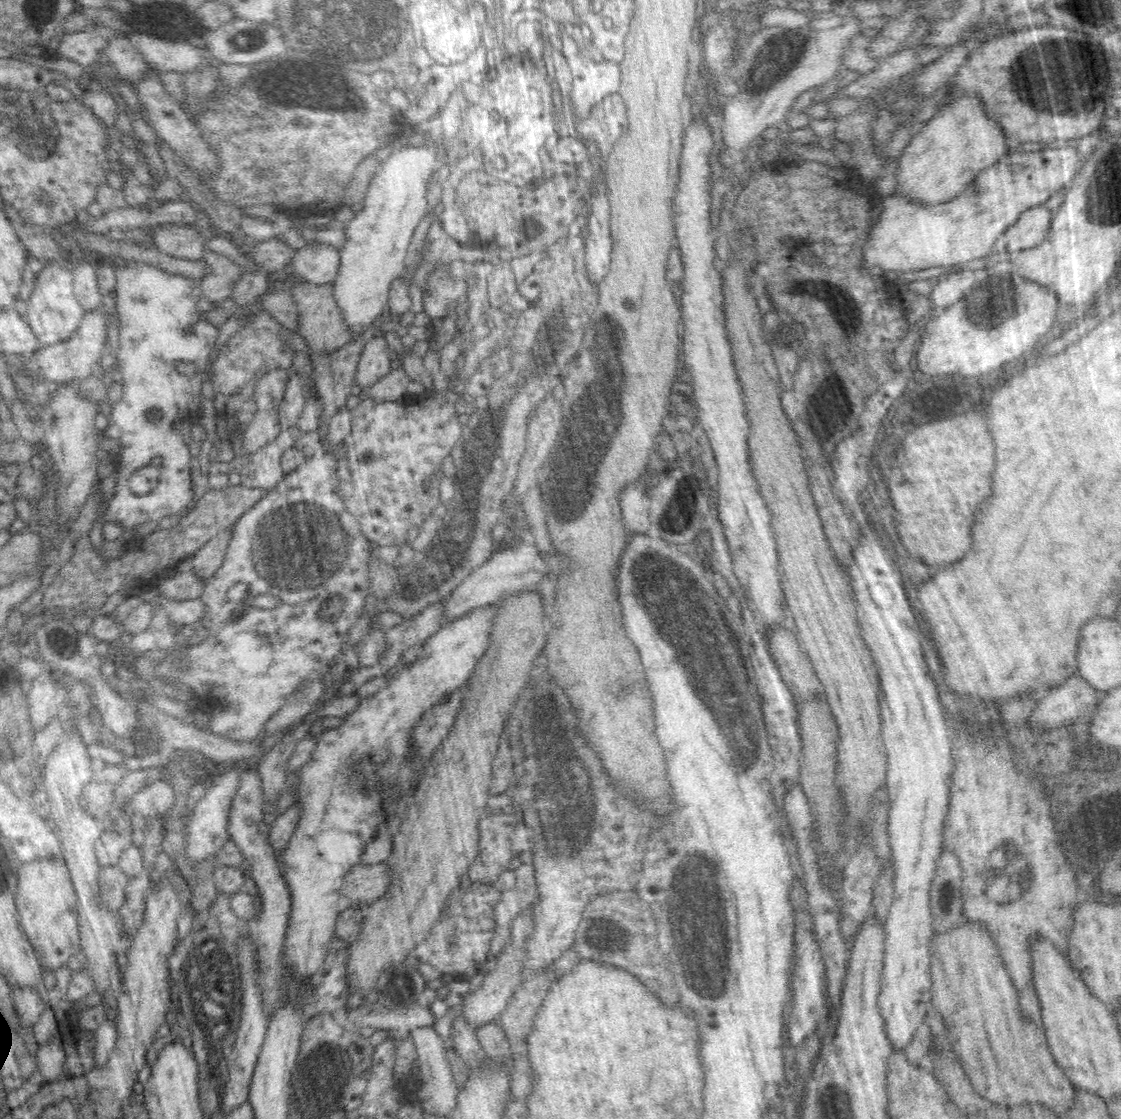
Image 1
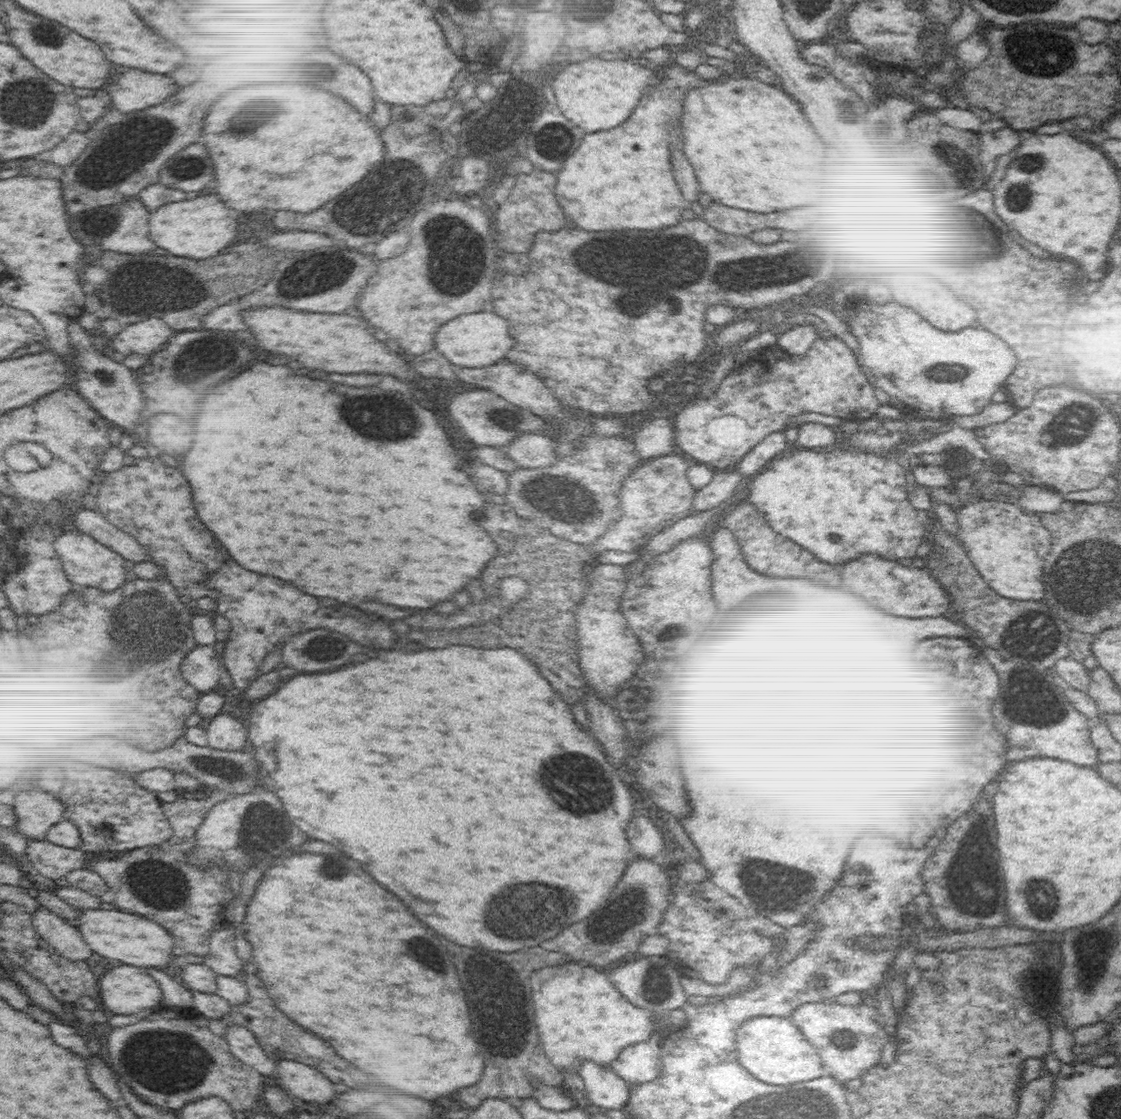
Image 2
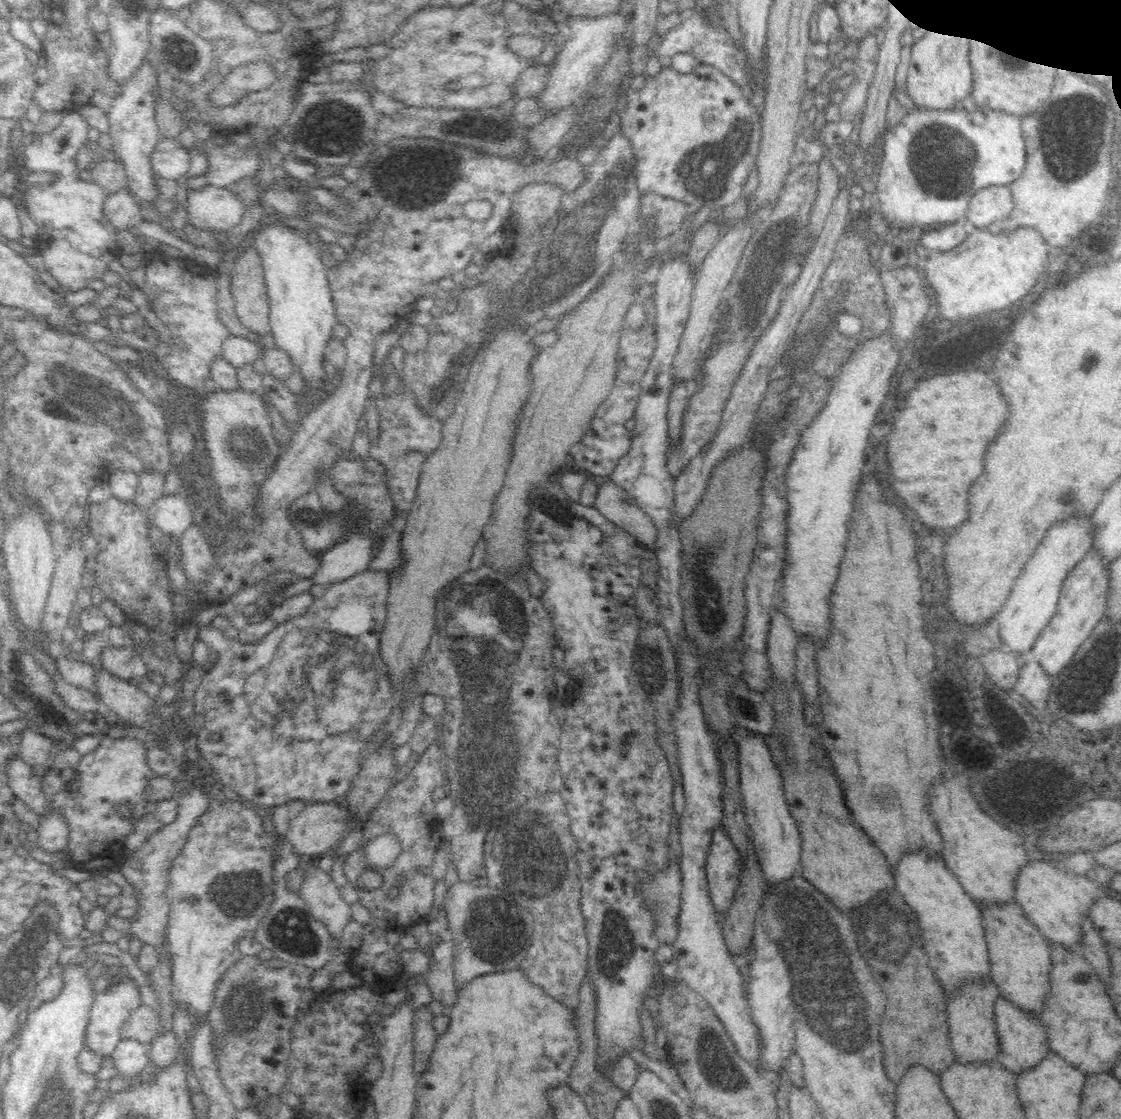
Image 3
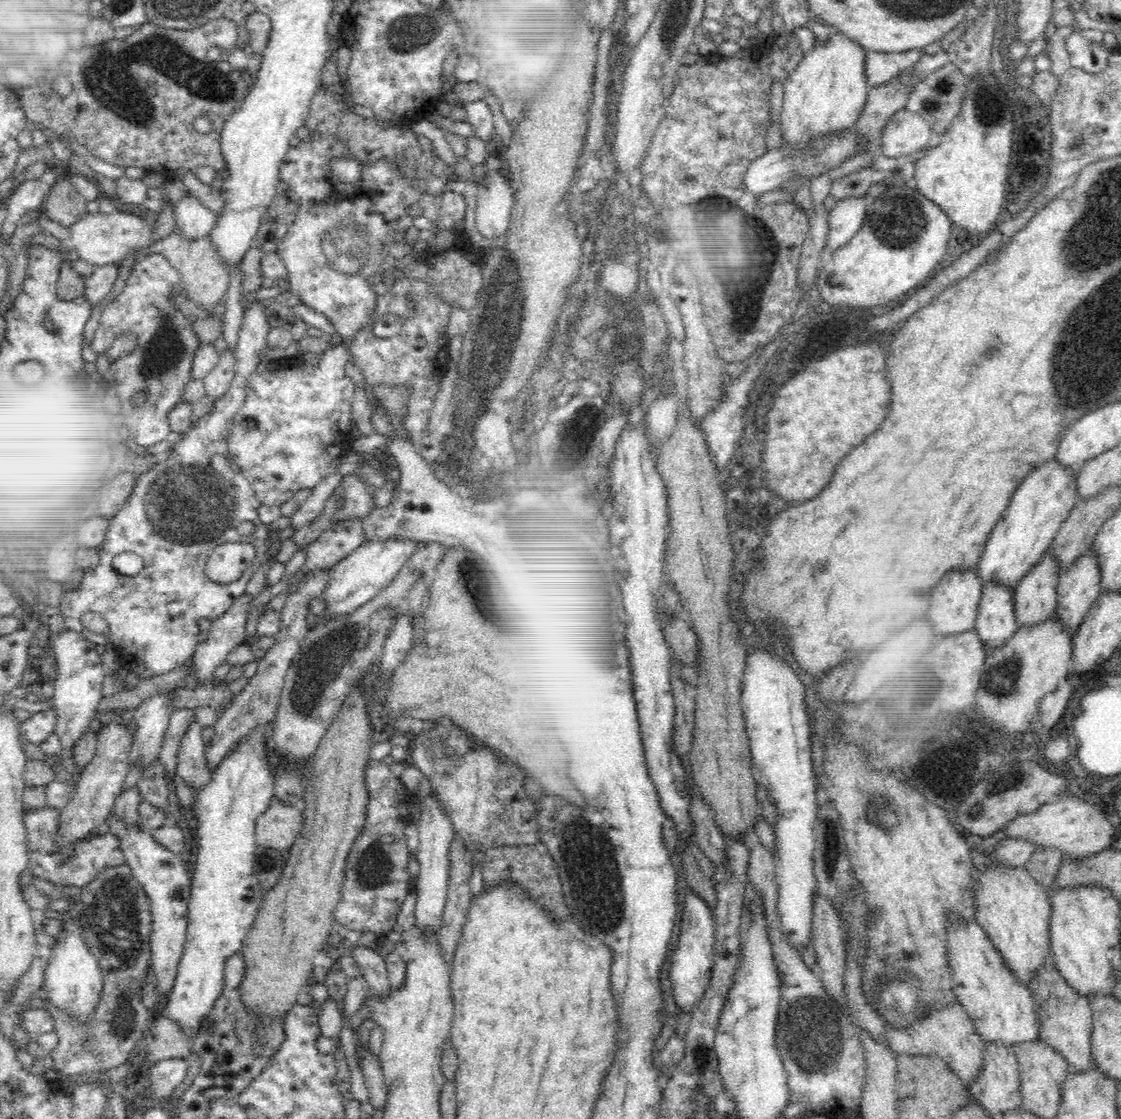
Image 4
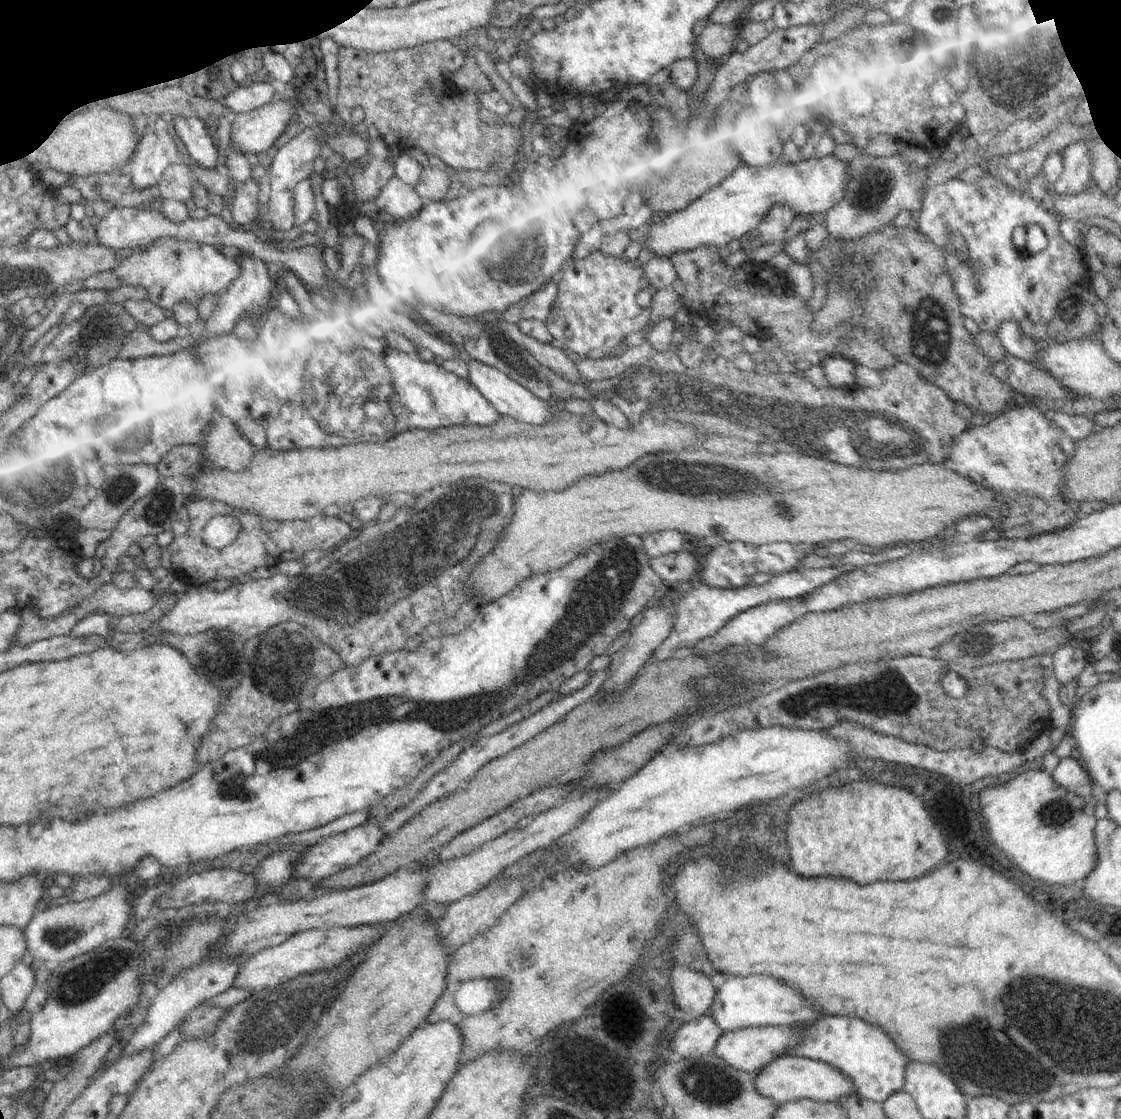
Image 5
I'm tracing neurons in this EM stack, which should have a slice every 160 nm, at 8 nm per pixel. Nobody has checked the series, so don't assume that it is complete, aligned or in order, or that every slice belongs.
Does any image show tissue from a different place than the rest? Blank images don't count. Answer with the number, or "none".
2

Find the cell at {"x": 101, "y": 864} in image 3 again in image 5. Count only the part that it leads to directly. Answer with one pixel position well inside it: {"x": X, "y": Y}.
{"x": 171, "y": 272}

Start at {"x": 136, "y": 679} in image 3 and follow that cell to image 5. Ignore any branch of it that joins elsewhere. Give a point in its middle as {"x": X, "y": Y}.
{"x": 293, "y": 164}

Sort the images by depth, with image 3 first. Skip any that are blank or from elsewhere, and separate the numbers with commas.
3, 5, 1, 4

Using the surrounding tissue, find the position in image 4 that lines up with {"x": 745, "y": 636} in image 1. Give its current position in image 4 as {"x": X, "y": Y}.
{"x": 616, "y": 580}

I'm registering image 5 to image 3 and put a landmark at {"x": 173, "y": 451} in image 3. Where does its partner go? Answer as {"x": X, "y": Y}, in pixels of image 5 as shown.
{"x": 453, "y": 195}

